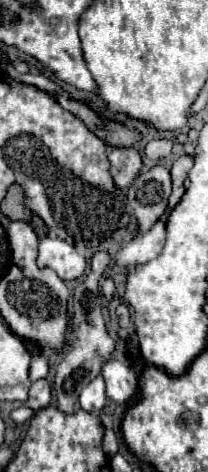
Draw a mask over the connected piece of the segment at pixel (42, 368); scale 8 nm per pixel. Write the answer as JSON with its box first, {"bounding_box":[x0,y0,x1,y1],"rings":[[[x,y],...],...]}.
{"bounding_box":[29,353,49,381],"rings":[[[39,353],[33,357],[31,361],[31,367],[29,367],[29,379],[31,381],[39,381],[47,375],[47,369],[49,369],[49,357],[47,353]]]}

